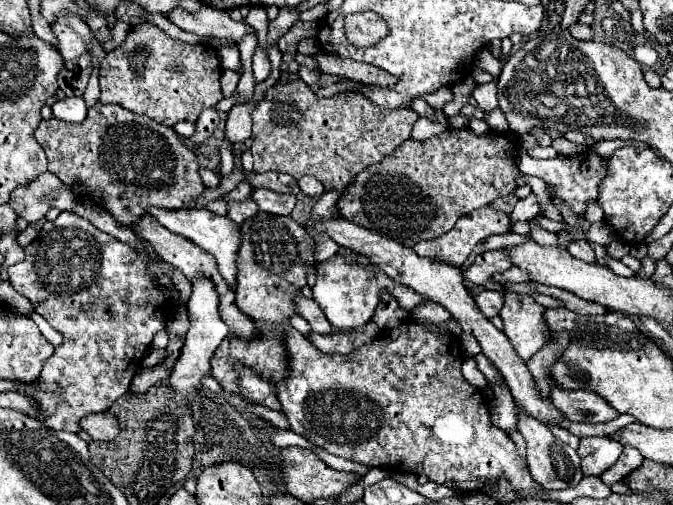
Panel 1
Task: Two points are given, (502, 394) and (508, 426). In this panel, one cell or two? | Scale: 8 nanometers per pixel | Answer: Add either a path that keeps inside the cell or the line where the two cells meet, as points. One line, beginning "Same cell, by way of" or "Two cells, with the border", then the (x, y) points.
Same cell, by way of (505, 410)

